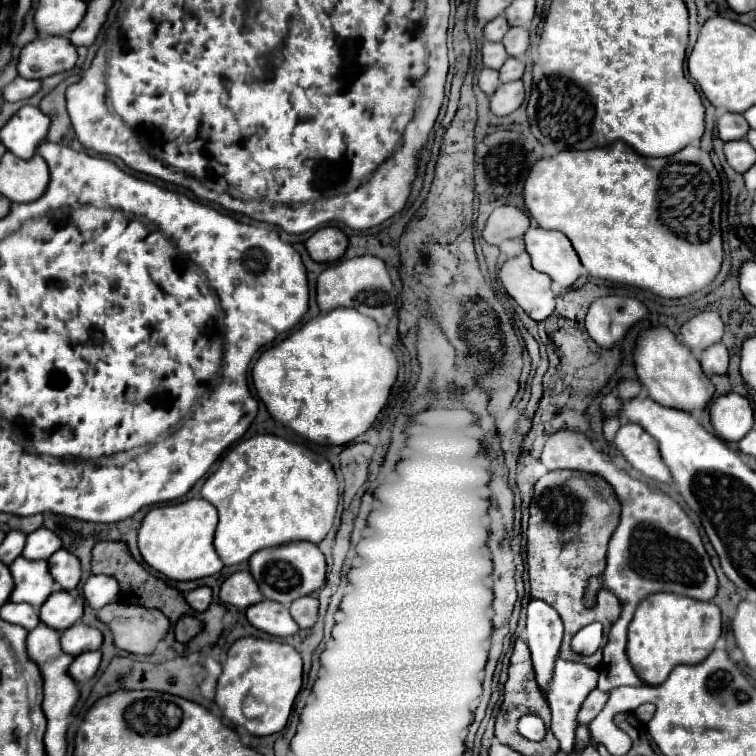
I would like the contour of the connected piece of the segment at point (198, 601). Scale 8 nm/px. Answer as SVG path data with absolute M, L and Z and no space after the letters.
M199 586L199 588L191 590L185 598L187 598L187 602L189 602L191 608L203 612L203 610L207 610L207 606L211 604L211 596L213 596L213 592L211 592L209 586Z

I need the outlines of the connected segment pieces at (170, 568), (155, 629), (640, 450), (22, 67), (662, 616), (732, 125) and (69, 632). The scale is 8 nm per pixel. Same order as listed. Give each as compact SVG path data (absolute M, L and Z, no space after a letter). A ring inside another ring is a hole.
M191 498L179 504L151 508L139 528L139 550L143 560L171 580L197 580L211 576L223 568L223 562L213 548L217 528L217 510L203 498Z
M107 604L97 612L97 618L111 628L115 646L131 654L153 654L171 628L163 612L141 604Z
M627 422L625 426L621 426L615 436L615 444L627 458L627 462L645 478L667 484L671 482L671 474L661 458L657 440L651 438L651 434L647 434L639 424Z
M39 36L29 42L19 54L19 76L23 78L47 78L31 74L59 74L67 72L77 62L77 48L63 36Z
M657 592L643 598L637 608L629 624L627 656L645 684L661 684L677 664L695 664L703 660L721 636L721 610L713 602Z
M727 112L719 118L717 122L717 128L719 128L719 138L723 142L729 142L729 140L741 140L747 136L747 130L751 128L747 124L747 120L743 118L743 114L733 114L733 112Z
M83 622L61 632L61 648L71 656L79 656L89 650L99 650L101 644L103 644L101 630L85 626Z

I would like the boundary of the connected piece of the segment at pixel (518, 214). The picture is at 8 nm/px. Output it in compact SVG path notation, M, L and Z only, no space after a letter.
M499 206L499 210L491 212L483 230L483 238L489 244L499 246L503 240L523 236L529 230L529 226L531 220L523 210L519 210L517 206Z

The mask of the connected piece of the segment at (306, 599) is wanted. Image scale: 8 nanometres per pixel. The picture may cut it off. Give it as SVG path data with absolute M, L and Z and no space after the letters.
M303 596L291 604L291 616L299 624L299 628L311 628L317 620L319 602L313 596Z

